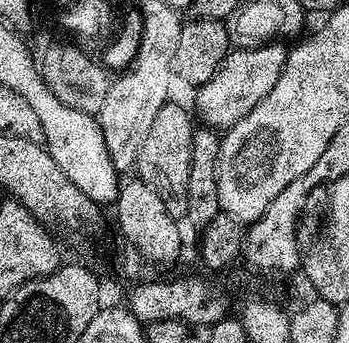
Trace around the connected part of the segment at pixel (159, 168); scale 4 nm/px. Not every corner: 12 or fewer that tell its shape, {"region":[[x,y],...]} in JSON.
{"region":[[174,101],[156,112],[136,174],[170,215],[188,215],[196,122]]}

